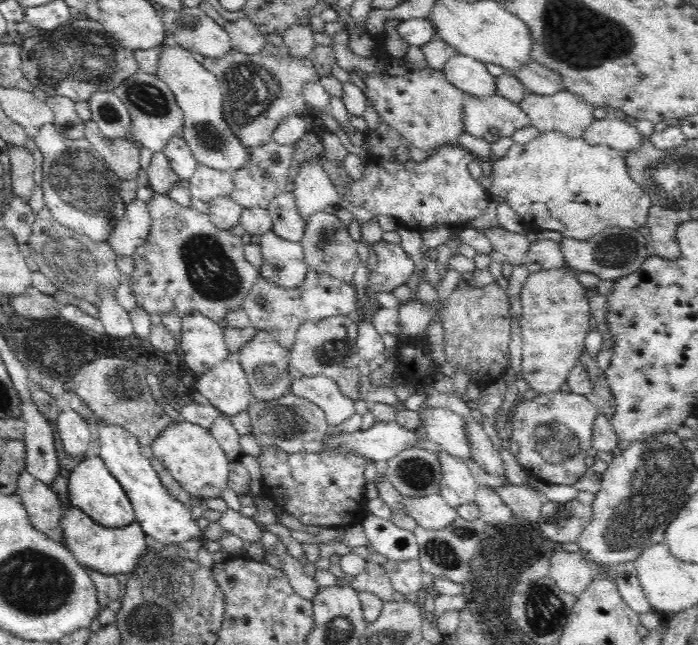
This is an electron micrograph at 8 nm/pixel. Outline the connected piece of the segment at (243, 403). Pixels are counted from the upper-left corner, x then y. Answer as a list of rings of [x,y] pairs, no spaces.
[[[231,356],[222,361],[197,378],[196,390],[224,415],[236,416],[247,411],[253,394],[238,358]]]

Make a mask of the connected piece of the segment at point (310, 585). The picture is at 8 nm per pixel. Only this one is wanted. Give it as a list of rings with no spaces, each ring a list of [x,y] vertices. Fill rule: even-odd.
[[[282,541],[276,542],[273,547],[278,558],[280,558],[280,562],[282,562],[281,571],[288,577],[296,594],[311,601],[321,589],[314,581],[313,571],[302,566],[296,558],[292,557]]]

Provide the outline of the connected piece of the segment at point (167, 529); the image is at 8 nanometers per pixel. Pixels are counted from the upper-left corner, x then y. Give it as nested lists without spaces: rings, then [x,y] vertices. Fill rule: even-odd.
[[[98,418],[96,434],[99,438],[99,457],[104,460],[106,468],[124,489],[132,503],[135,522],[142,527],[146,535],[156,538],[165,548],[171,548],[171,545],[180,544],[190,538],[202,537],[202,530],[196,520],[193,520],[190,509],[168,494],[150,460],[142,455],[138,439],[134,435],[128,433],[124,427],[106,424]]]

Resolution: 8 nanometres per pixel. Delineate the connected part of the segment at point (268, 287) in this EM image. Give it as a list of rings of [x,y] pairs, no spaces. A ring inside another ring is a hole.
[[[311,267],[302,283],[299,288],[286,290],[278,285],[266,282],[261,276],[258,276],[256,284],[254,284],[242,306],[254,327],[269,332],[288,350],[295,343],[298,327],[303,322],[317,321],[338,315],[346,316],[355,312],[359,306],[357,291],[351,283],[345,283],[325,273],[318,273]],[[259,297],[268,301],[268,305],[258,307],[256,299]]]

